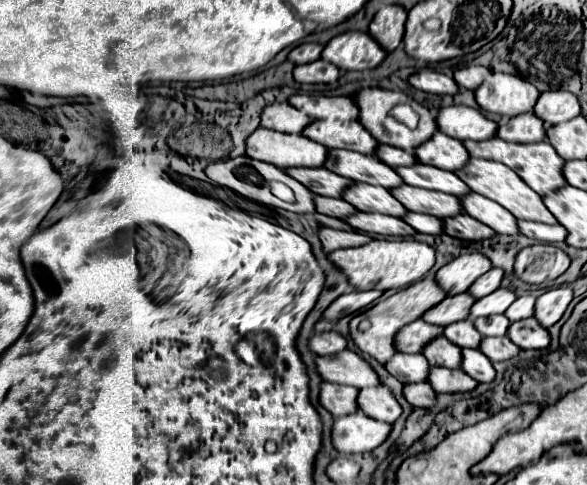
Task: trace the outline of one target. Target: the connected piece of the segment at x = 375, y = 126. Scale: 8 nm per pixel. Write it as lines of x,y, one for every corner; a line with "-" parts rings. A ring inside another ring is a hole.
362,87
360,91
356,91
352,95
352,99
358,101
358,121
362,121
362,127
366,127
366,131
370,131
370,135
376,135
376,139
380,139
382,145
402,147
404,151
414,151
418,145
426,143
432,137
432,133
436,131
436,121
430,115
430,111
426,107
422,107
420,103
416,103
412,97
408,97
402,91
390,91
390,89
382,89
382,87
-
398,103
412,105
412,109
420,115
420,121
418,121
416,129
408,129
406,125
398,123
396,119
392,119
388,115
388,111

